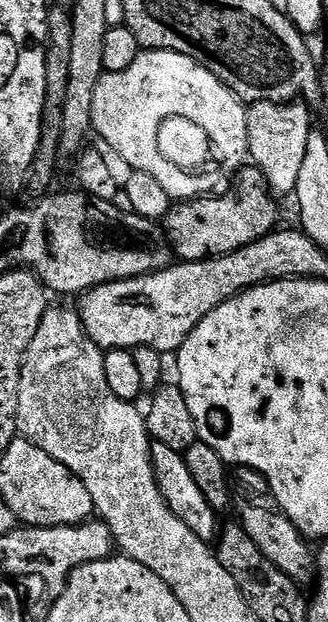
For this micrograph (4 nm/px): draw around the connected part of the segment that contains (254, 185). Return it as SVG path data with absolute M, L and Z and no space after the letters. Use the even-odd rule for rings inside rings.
M243 166L236 173L237 180L238 185L231 192L223 191L205 198L183 200L171 207L164 227L170 247L179 261L210 260L213 256L239 252L244 246L269 236L279 227L278 200L261 169ZM222 194L223 196L218 196Z

